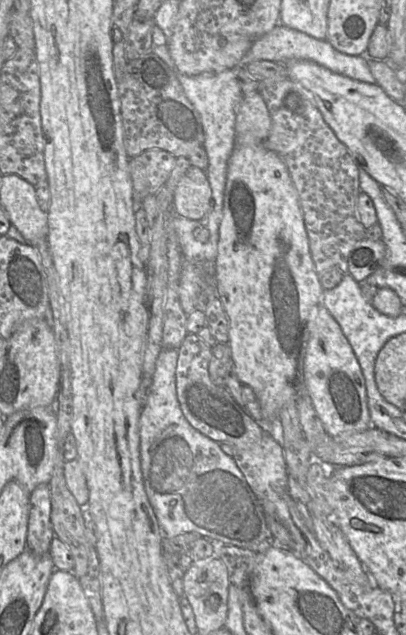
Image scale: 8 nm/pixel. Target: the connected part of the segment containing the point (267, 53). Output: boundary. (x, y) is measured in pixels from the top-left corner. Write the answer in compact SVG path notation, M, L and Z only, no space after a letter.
M280 23L253 43L241 58L239 65L240 67L246 67L247 64L256 60L269 60L283 64L292 60L309 60L337 74L362 82L376 83L369 69L368 60L365 57L342 53L336 50L327 39L321 40L314 38L304 32L286 27Z

